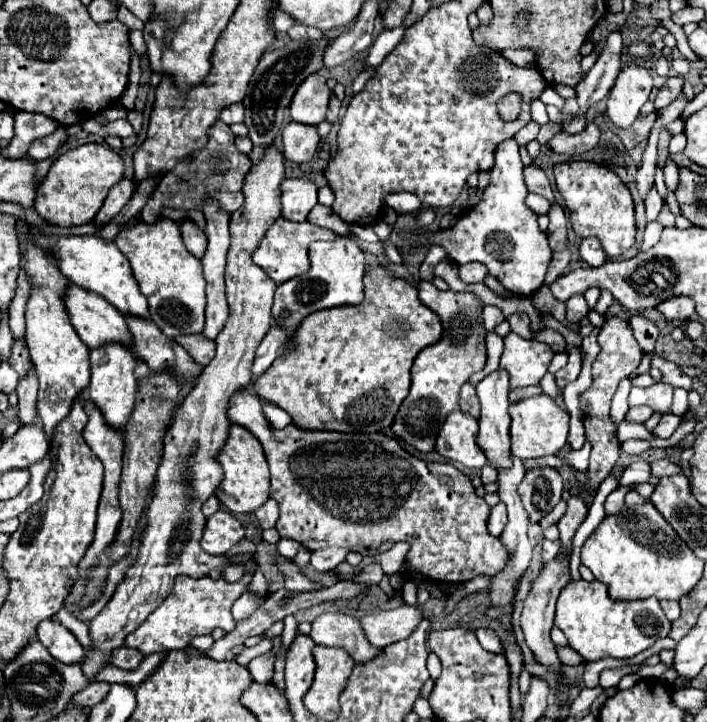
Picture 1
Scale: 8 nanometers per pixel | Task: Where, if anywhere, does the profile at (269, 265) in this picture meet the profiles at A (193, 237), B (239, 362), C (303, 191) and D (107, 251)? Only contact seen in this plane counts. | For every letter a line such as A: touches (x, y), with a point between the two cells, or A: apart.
A: apart
B: touches (257, 248)
C: touches (292, 219)
D: apart

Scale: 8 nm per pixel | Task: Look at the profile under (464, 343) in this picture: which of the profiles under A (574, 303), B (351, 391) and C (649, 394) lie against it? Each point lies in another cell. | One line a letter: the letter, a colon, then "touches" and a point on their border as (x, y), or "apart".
A: apart
B: touches (421, 350)
C: apart

